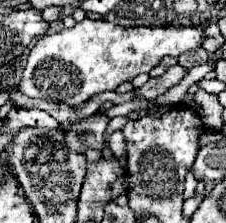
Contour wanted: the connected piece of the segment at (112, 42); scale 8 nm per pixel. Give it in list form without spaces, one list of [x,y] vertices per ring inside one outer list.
[[[82,20],[72,30],[62,30],[58,34],[44,36],[36,42],[36,46],[30,50],[22,82],[18,84],[18,90],[30,98],[46,98],[50,102],[64,102],[68,106],[80,106],[92,96],[100,92],[114,90],[118,84],[128,82],[136,78],[142,72],[150,72],[154,66],[160,64],[164,56],[180,56],[182,52],[192,52],[200,48],[204,40],[204,28],[124,28],[110,22],[94,22],[94,20]]]

